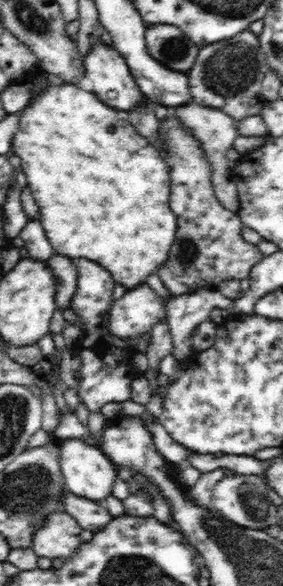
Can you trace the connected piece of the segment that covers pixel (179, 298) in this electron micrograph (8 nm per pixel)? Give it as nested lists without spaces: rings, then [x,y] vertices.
[[[199,288],[199,290],[195,290],[195,292],[187,292],[187,294],[173,296],[173,298],[169,300],[169,304],[167,304],[165,318],[173,341],[173,348],[169,353],[182,363],[189,361],[194,355],[190,339],[192,336],[191,332],[193,332],[199,324],[207,321],[210,318],[209,314],[211,314],[211,311],[215,308],[231,312],[233,306],[234,302],[226,296],[223,296],[217,288]]]

